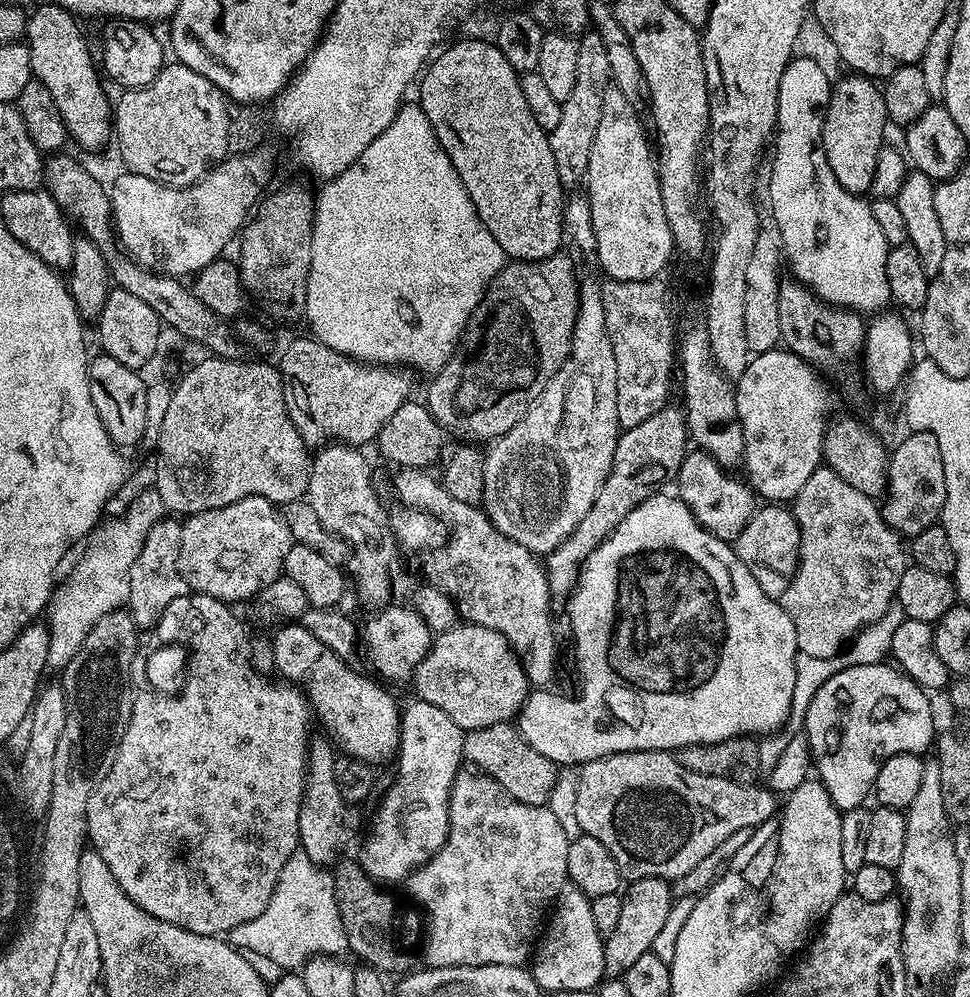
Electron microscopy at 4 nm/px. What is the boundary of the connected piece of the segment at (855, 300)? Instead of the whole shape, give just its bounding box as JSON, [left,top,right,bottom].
[768,55,892,314]

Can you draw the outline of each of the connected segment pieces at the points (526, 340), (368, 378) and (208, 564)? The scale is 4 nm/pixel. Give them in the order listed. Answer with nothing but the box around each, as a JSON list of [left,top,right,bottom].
[[426,254,581,441],[278,334,413,450],[180,496,293,600]]

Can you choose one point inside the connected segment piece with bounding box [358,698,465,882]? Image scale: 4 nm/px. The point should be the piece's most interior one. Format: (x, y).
(412, 823)

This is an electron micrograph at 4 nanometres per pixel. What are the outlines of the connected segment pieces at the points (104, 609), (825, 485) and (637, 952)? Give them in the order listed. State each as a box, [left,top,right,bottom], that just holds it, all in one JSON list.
[[46,486,166,670],[782,466,906,658],[604,878,674,978]]

